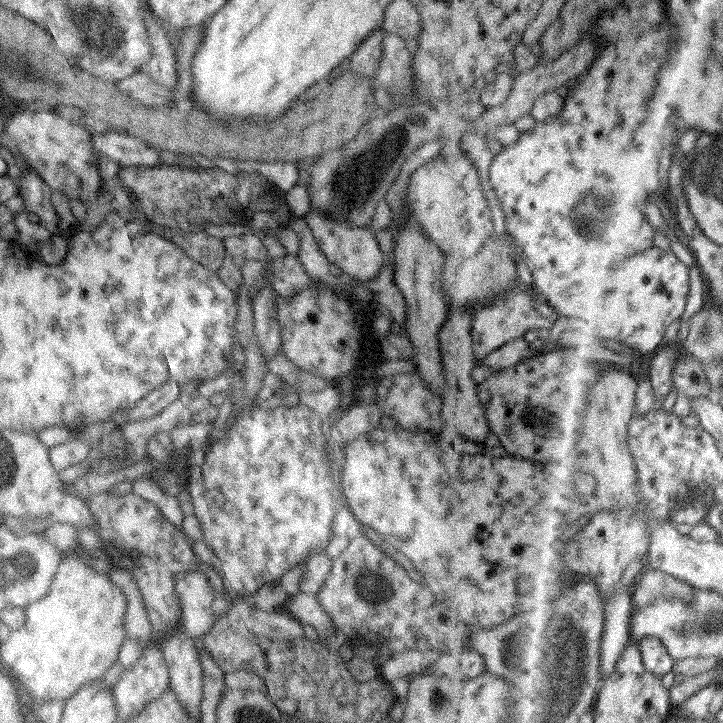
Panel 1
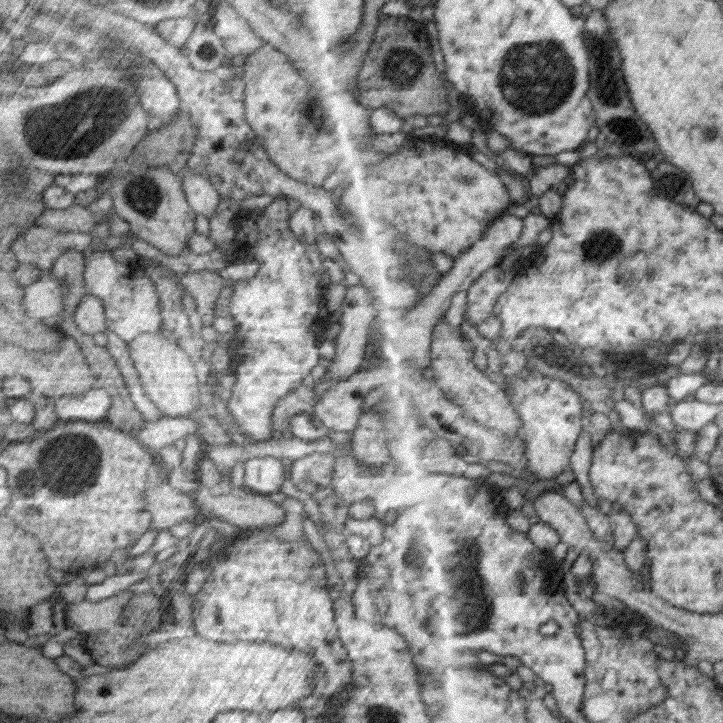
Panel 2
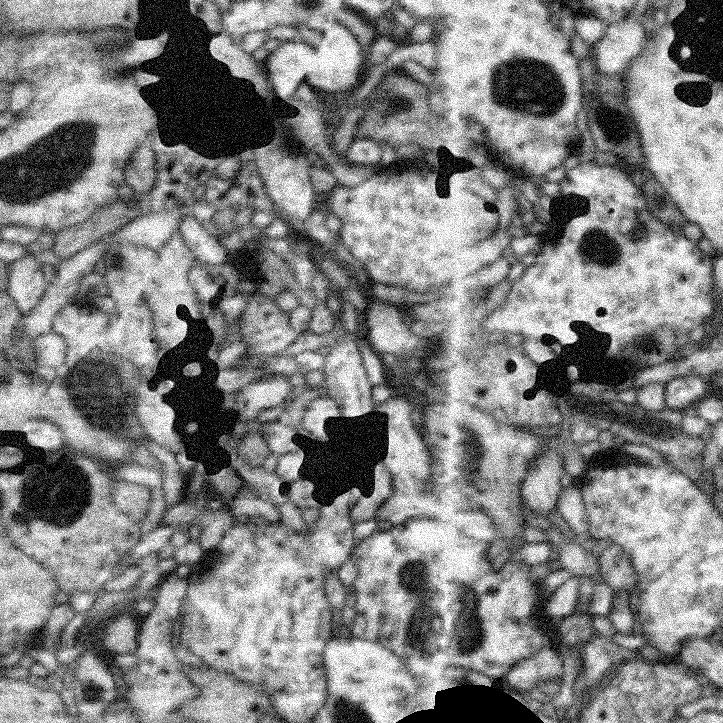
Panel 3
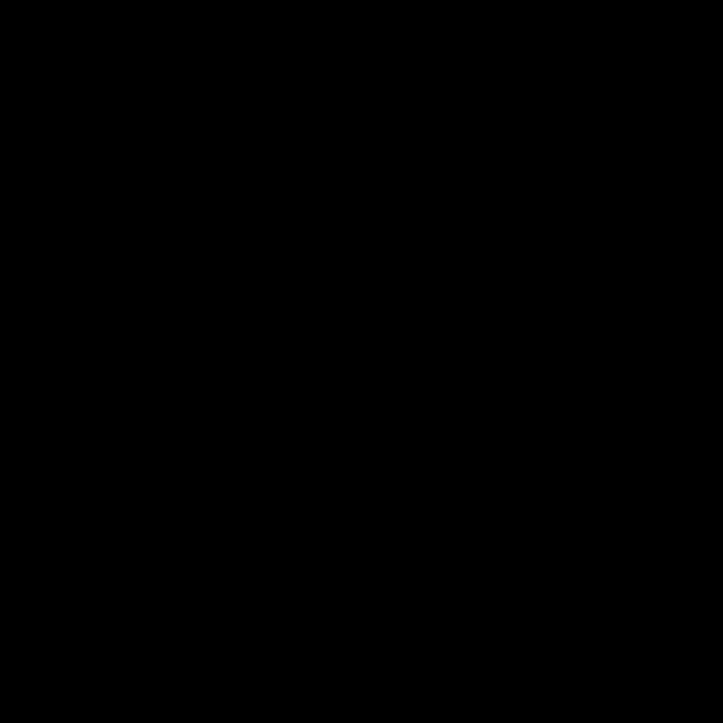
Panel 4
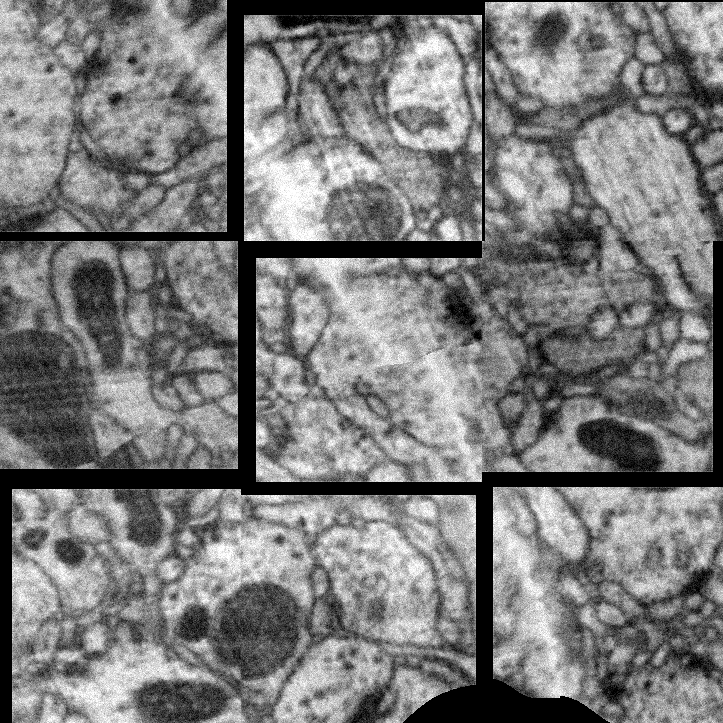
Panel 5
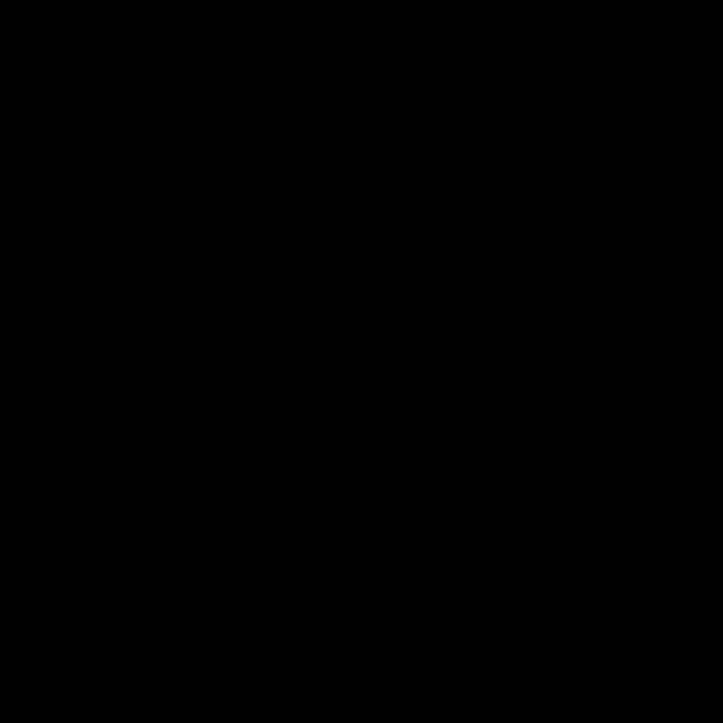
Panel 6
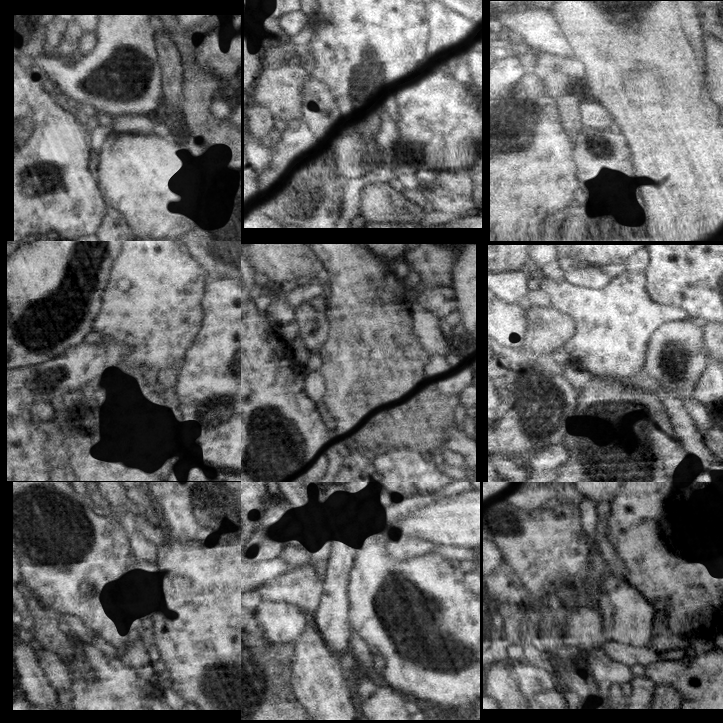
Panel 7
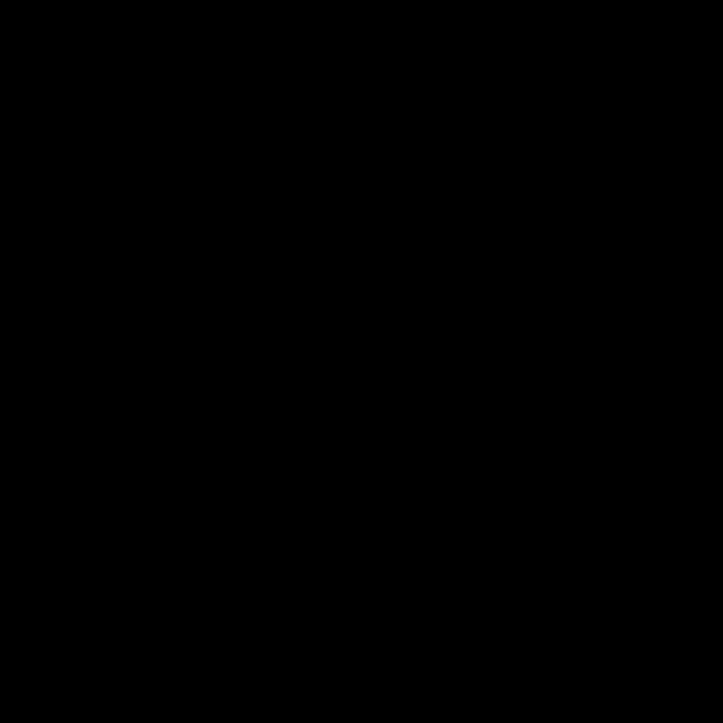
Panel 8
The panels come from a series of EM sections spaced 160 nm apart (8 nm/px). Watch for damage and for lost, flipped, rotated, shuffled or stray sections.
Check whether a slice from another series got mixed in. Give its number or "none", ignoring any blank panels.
1

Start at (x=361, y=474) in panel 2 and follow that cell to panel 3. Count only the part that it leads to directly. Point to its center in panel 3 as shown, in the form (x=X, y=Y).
(x=398, y=509)

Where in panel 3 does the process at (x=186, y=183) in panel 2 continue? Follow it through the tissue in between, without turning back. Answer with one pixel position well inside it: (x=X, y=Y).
(x=205, y=247)

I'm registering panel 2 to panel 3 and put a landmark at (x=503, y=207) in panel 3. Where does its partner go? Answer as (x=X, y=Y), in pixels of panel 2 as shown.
(x=518, y=190)

